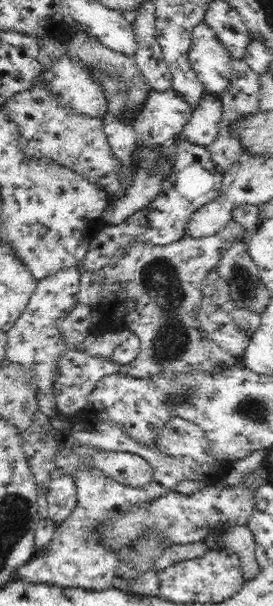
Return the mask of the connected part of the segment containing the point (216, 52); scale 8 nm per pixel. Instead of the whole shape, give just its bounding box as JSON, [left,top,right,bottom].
[188,22,232,96]

